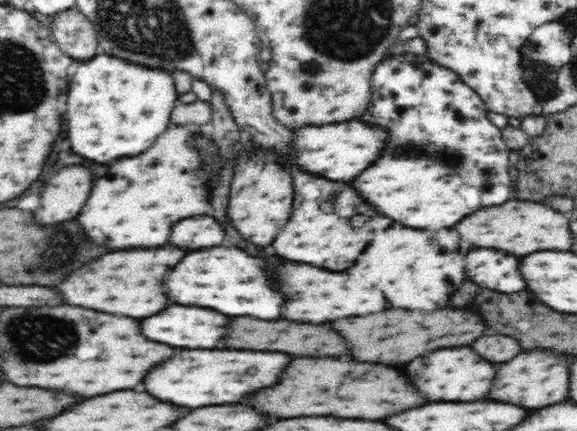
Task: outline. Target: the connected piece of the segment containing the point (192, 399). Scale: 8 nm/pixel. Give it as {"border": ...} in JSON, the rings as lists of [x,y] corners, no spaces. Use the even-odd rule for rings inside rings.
{"border":[[[181,351],[173,361],[155,369],[145,387],[161,401],[171,401],[191,409],[231,403],[239,405],[247,401],[247,395],[255,395],[255,391],[263,391],[263,387],[275,387],[275,383],[279,383],[279,375],[283,375],[291,361],[291,355],[275,351]]]}

